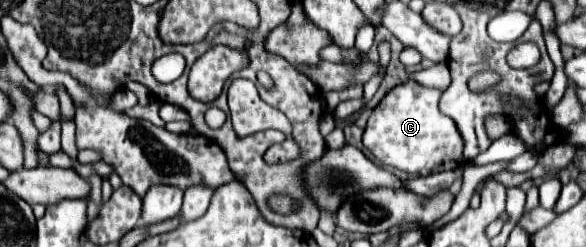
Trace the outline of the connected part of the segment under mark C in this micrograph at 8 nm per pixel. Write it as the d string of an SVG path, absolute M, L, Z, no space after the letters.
M406 80L390 88L378 106L372 110L362 144L382 164L398 168L408 174L430 176L432 172L454 170L464 162L460 132L452 118L438 110L440 90L420 86L416 80Z

